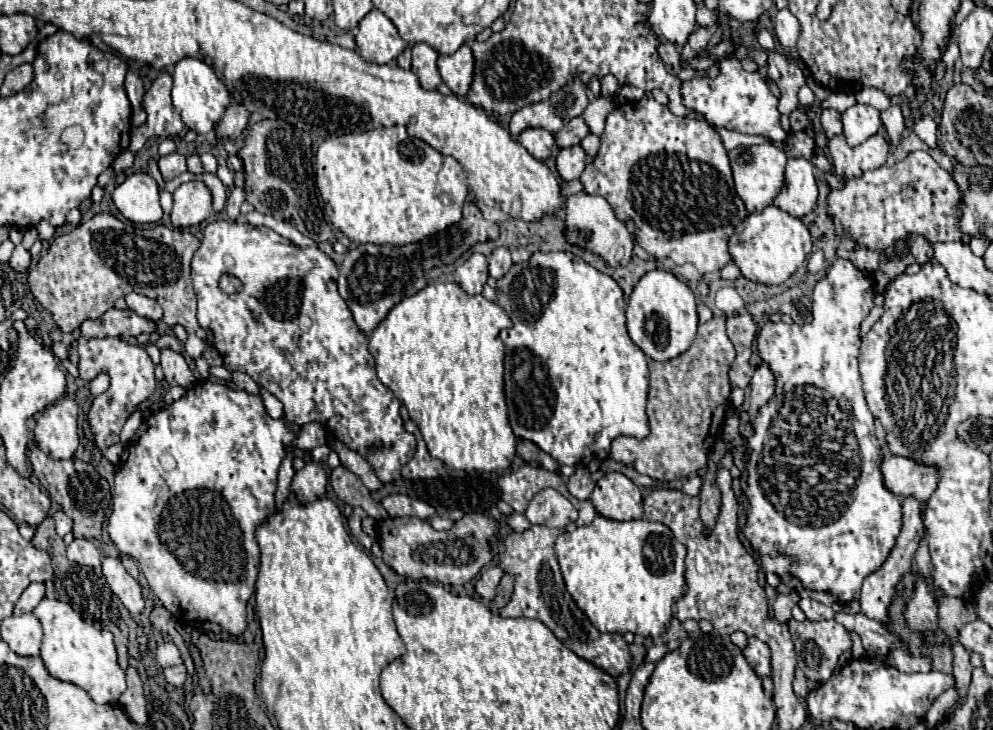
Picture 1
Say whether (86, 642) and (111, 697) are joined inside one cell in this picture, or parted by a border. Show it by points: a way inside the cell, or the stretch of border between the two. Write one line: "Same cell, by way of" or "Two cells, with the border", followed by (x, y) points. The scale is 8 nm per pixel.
Same cell, by way of (97, 657), (114, 690), (112, 697)

